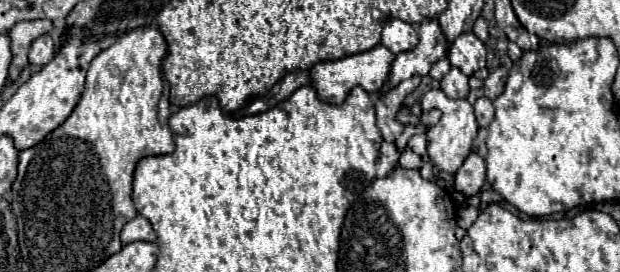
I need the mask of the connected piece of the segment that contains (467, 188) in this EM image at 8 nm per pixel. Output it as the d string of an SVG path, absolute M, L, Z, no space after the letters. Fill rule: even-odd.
M470 153L464 161L464 165L456 171L456 181L454 187L466 197L478 195L482 185L486 183L486 163L480 155Z

